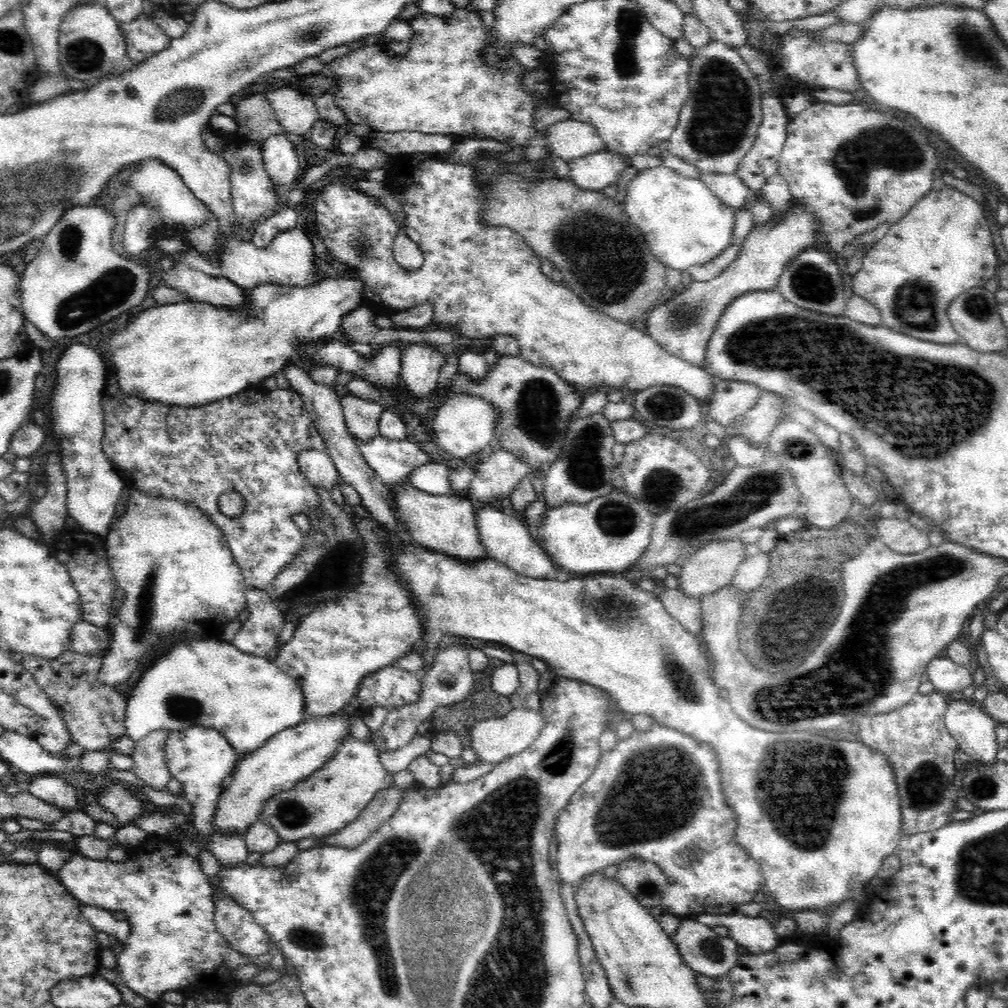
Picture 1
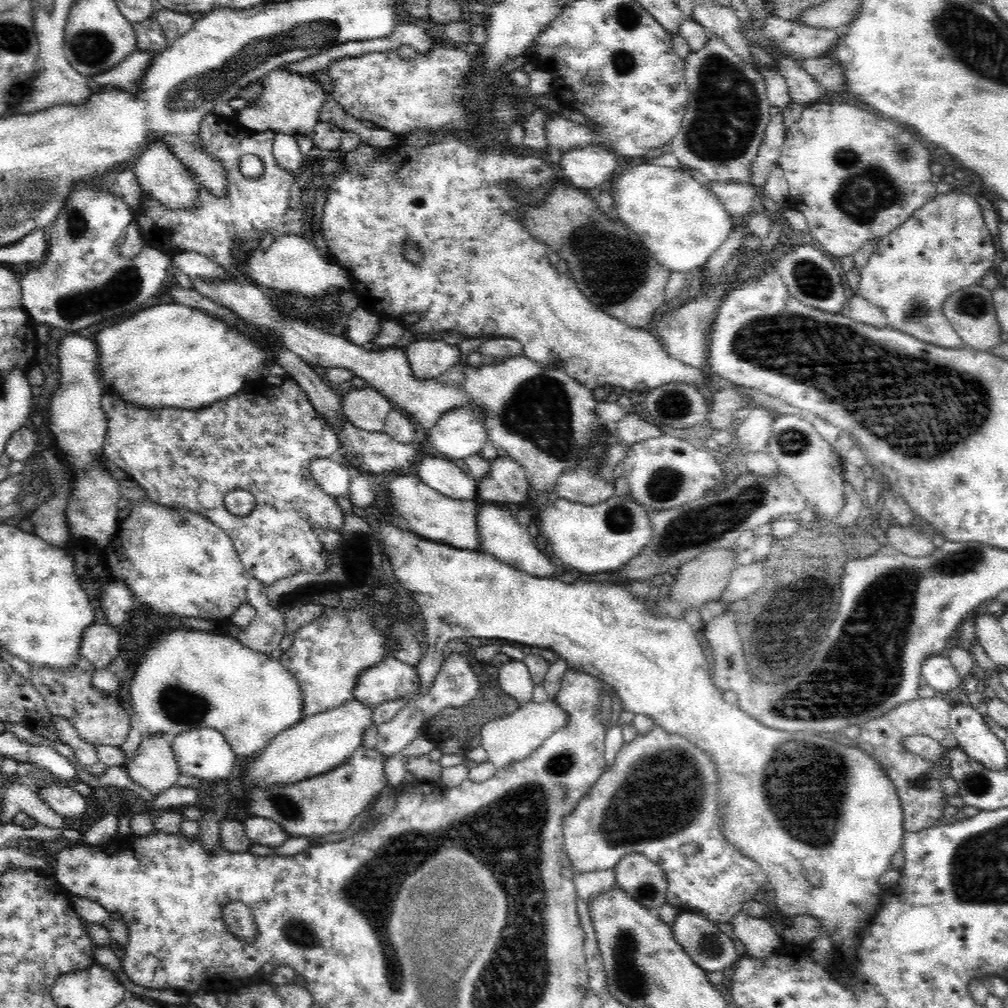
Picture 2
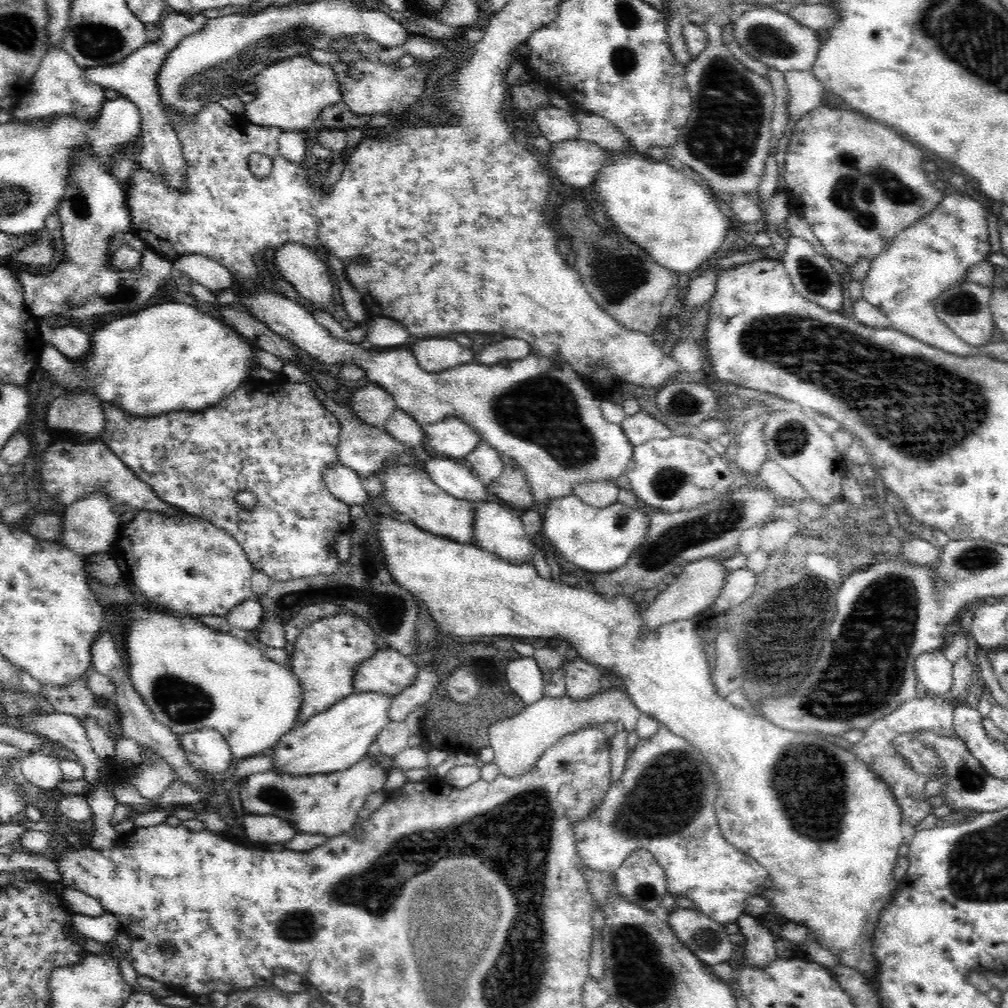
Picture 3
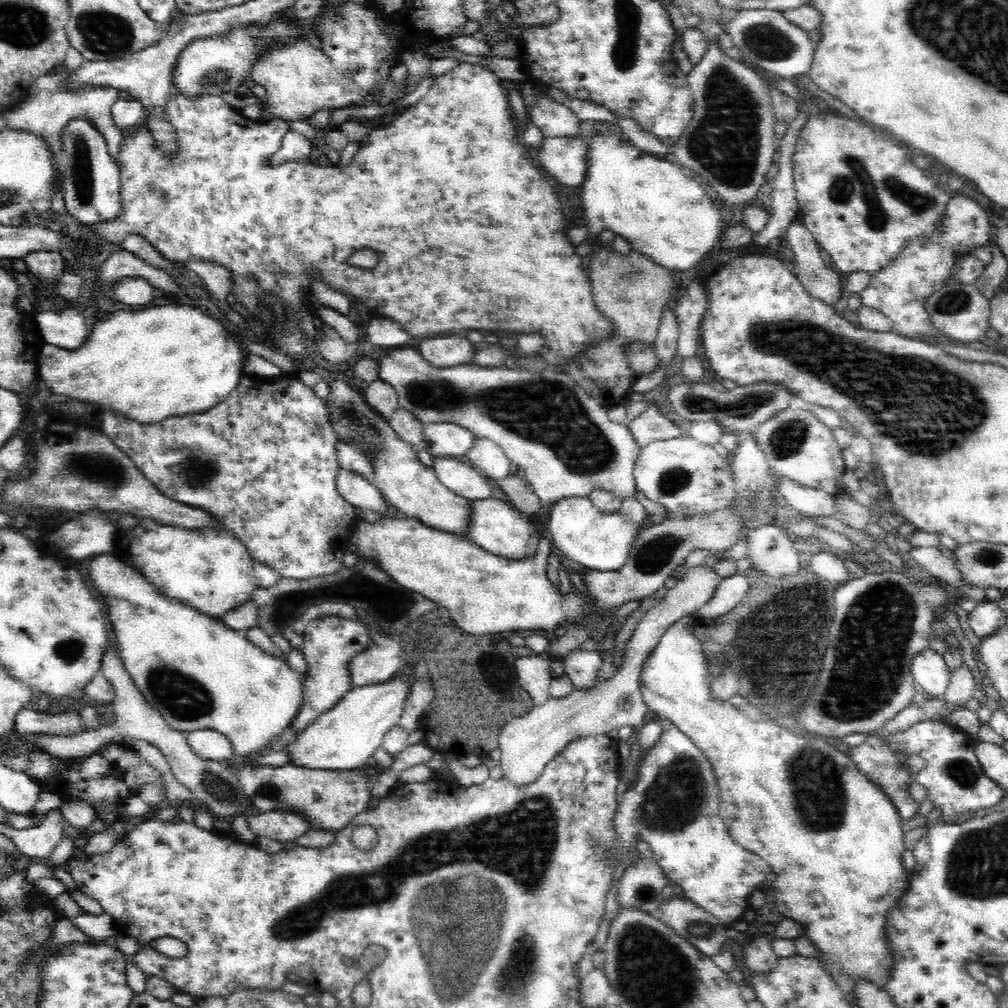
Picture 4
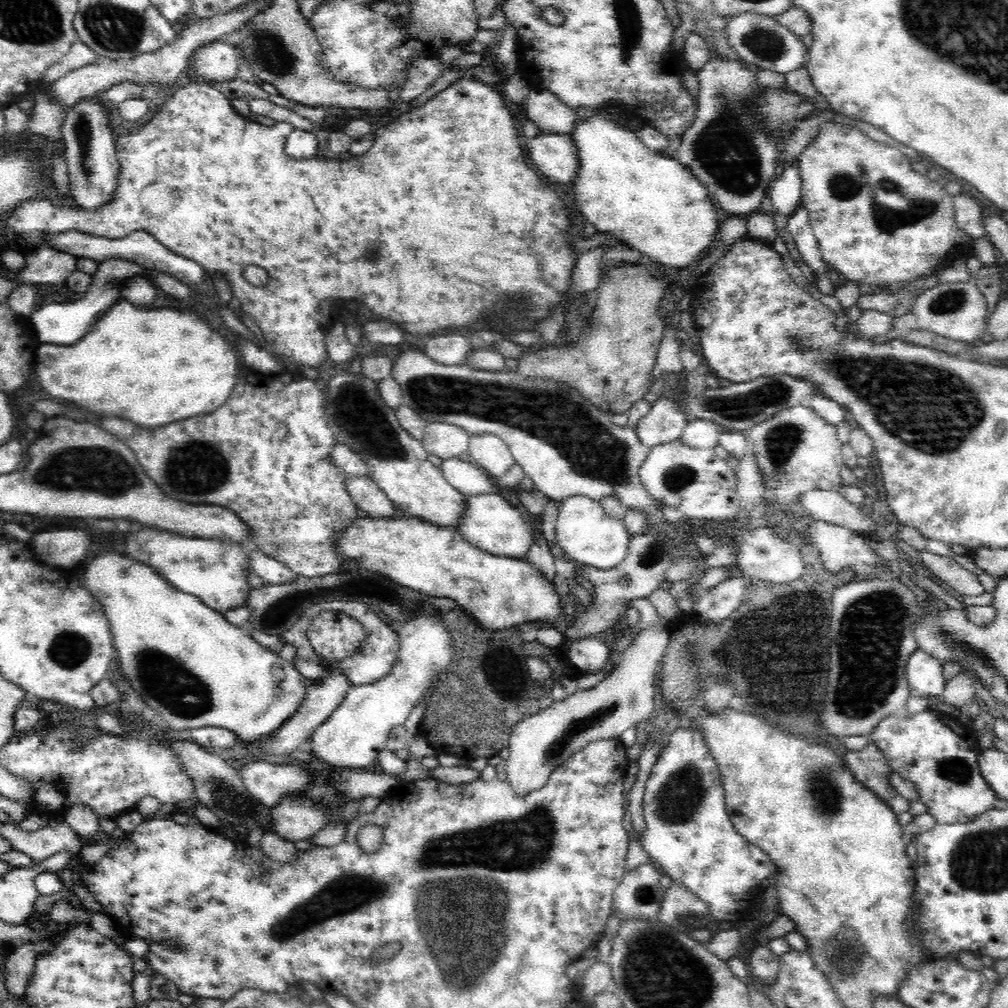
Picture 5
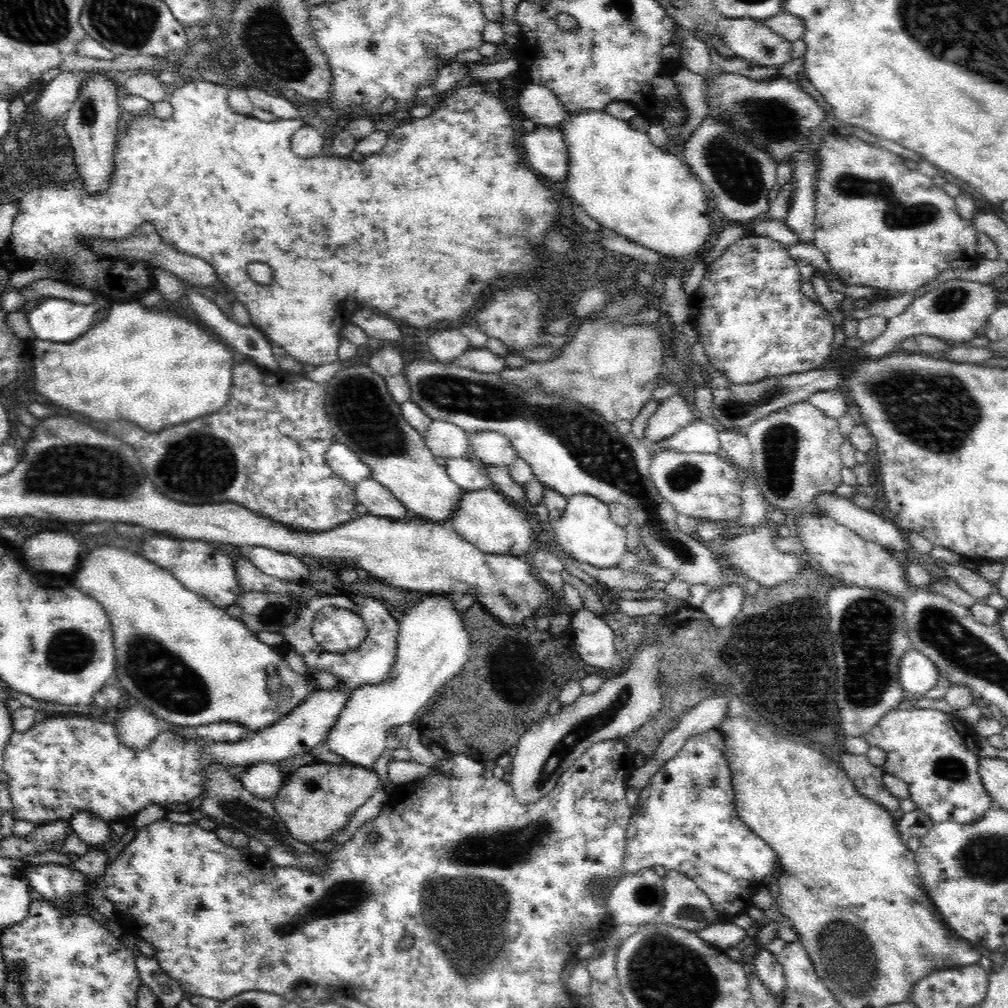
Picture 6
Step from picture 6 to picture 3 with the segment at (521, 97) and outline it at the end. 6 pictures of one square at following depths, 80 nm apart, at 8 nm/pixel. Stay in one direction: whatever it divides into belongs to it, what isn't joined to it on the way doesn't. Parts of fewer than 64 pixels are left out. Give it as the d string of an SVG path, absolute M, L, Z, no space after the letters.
M555 105L535 109L534 120L541 134L552 144L576 140L580 134L578 122L573 118L573 113Z

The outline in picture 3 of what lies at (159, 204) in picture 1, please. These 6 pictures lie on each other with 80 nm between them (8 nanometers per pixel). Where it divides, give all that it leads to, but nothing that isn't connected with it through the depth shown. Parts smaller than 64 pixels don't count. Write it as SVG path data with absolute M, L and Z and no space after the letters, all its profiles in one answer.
M169 13L162 16L160 20L161 29L163 30L162 38L158 41L150 41L146 46L139 48L129 54L124 60L115 62L111 65L102 65L84 69L86 78L97 85L110 90L111 94L120 93L128 97L138 106L141 112L141 166L153 174L161 174L164 179L164 185L181 189L185 187L186 172L188 166L184 159L183 147L178 139L178 135L170 124L171 119L166 115L162 97L160 97L160 85L158 85L158 74L168 58L168 54L190 34L196 34L204 30L208 24L208 18L202 13Z

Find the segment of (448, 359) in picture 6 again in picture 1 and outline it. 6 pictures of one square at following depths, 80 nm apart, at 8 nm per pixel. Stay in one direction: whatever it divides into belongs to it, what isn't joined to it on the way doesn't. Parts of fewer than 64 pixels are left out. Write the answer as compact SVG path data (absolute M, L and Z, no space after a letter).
M428 343L407 344L401 351L402 382L414 397L425 397L436 388L436 380L446 366L446 355Z

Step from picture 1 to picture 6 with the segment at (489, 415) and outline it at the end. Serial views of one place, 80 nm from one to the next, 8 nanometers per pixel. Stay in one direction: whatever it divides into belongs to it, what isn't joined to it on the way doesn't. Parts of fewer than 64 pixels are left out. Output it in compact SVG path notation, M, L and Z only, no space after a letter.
M432 421L425 434L426 446L438 459L468 456L469 434L448 421Z

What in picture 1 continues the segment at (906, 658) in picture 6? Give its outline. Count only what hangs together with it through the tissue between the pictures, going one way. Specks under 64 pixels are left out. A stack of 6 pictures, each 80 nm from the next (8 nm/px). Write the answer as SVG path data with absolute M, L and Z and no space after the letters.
M943 655L934 658L928 667L926 667L928 681L930 681L935 691L943 693L953 693L963 691L969 693L972 688L976 687L970 665L964 667L949 660Z

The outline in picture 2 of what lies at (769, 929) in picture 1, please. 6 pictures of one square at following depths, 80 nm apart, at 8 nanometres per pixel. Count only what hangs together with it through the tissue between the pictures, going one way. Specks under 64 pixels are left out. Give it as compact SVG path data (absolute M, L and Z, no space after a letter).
M741 911L736 913L730 923L733 926L732 937L744 943L745 954L752 958L770 958L785 943L772 924L762 917L754 918Z

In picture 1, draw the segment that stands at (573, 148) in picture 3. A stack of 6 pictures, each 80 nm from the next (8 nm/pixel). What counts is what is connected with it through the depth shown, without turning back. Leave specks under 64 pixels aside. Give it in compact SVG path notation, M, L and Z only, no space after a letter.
M607 150L576 158L568 167L570 172L567 178L580 188L591 191L602 191L607 186L617 184L628 170L628 165L618 153Z

